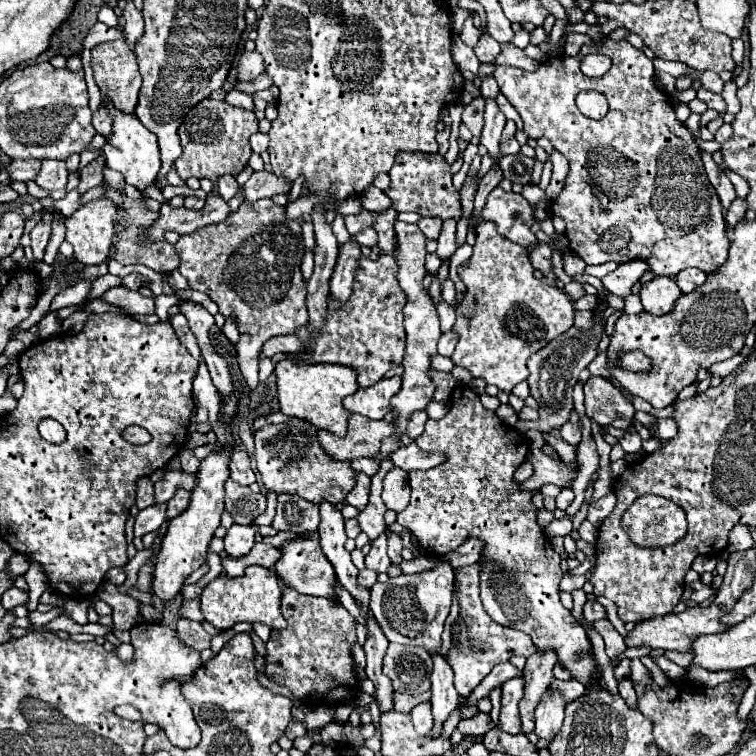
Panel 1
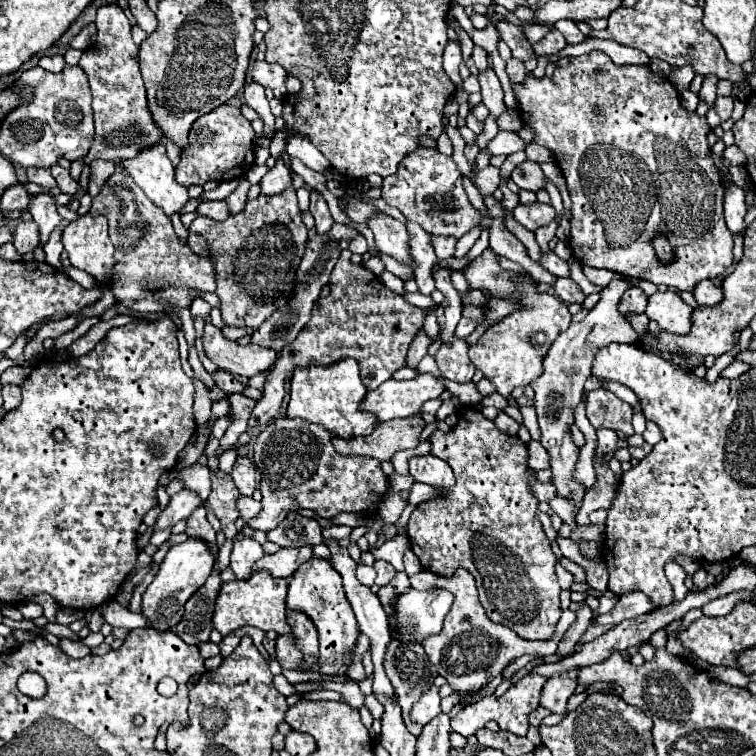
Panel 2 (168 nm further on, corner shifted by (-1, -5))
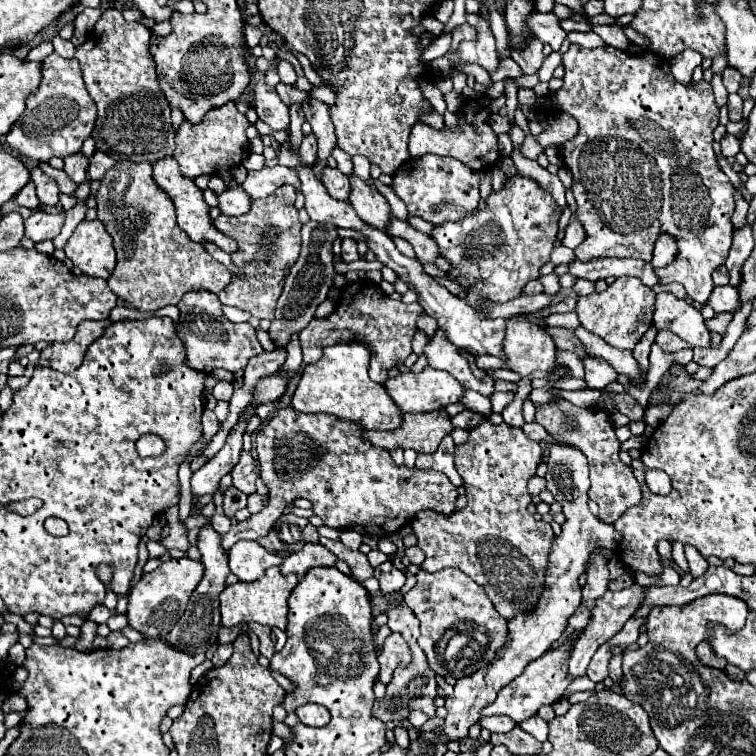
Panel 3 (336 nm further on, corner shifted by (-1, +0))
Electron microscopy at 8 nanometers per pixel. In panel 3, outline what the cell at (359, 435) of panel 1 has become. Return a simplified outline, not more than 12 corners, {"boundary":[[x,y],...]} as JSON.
{"boundary":[[444,411],[406,413],[394,431],[364,431],[386,451],[434,453],[452,431]]}

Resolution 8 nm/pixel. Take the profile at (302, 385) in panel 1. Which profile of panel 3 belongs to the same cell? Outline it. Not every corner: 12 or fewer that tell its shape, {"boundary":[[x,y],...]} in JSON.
{"boundary":[[326,347],[292,395],[298,413],[396,429],[368,349]]}

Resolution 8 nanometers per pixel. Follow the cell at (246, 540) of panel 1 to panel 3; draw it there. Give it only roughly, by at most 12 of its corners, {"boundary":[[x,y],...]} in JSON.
{"boundary":[[238,541],[228,551],[230,571],[256,581],[282,557],[258,541]]}

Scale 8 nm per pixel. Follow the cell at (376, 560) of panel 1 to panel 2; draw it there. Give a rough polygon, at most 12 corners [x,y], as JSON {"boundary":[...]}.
{"boundary":[[376,560],[374,570],[378,572],[376,584],[390,584],[394,574],[394,566]]}

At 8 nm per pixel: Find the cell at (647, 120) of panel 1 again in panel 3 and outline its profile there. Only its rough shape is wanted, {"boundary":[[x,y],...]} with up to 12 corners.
{"boundary":[[562,53],[580,261],[652,261],[694,303],[732,247],[710,83]]}

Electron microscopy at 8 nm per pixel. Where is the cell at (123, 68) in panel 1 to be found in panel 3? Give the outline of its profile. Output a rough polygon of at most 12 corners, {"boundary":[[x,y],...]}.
{"boundary":[[106,9],[76,49],[96,149],[174,153],[150,29]]}

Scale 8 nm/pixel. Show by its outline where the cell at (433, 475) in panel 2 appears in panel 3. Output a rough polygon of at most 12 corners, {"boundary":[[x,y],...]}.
{"boundary":[[450,435],[434,453],[418,455],[416,467],[440,471],[454,487],[462,477],[454,467],[454,441]]}

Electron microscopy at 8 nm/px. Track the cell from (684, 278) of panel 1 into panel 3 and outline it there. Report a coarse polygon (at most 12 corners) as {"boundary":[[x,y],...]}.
{"boundary":[[732,285],[714,287],[708,305],[716,311],[736,311],[738,291]]}

